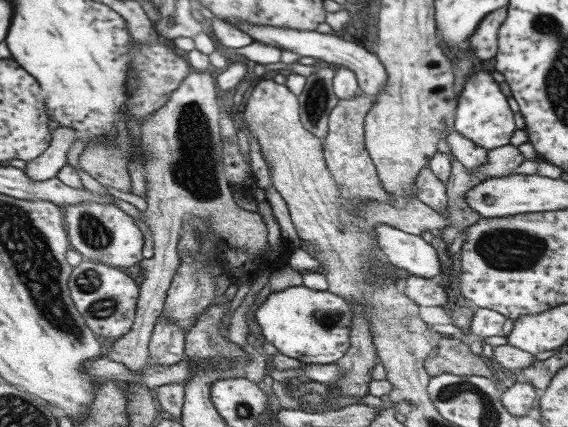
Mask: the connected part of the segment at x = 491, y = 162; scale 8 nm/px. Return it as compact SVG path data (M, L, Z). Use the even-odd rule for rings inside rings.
M502 145L502 148L487 151L486 161L478 174L484 178L497 178L510 174L510 171L523 161L523 155L514 145Z

